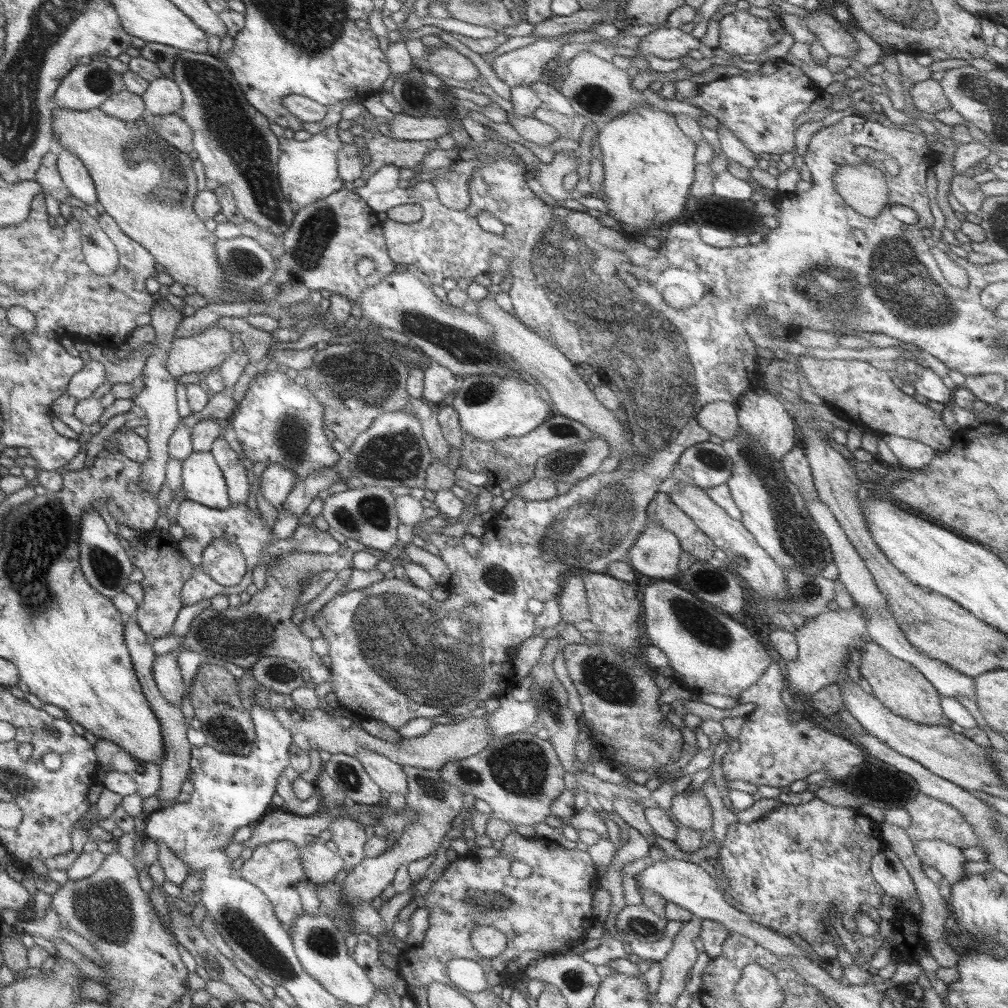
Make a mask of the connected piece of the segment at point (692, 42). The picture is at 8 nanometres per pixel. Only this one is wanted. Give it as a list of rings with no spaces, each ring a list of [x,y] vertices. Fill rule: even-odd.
[[[659,28],[643,36],[639,42],[639,52],[649,52],[661,60],[673,60],[685,56],[689,50],[699,48],[699,38],[681,32],[679,28]]]

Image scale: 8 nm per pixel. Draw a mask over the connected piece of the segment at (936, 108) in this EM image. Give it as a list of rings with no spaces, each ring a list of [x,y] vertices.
[[[923,80],[917,84],[911,84],[909,90],[905,92],[913,104],[913,108],[917,108],[917,112],[925,112],[925,114],[935,114],[941,110],[949,110],[949,104],[939,88],[939,82],[933,80]]]

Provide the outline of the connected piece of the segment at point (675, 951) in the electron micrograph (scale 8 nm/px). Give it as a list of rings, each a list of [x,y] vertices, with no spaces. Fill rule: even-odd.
[[[691,918],[681,926],[671,942],[669,954],[659,962],[661,972],[657,972],[655,980],[655,1002],[659,1004],[675,1004],[677,996],[683,994],[685,984],[689,980],[689,970],[695,964],[697,950],[693,942],[701,932],[701,918]]]

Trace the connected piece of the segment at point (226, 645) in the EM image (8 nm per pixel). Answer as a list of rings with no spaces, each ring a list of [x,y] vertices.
[[[343,544],[339,550],[331,556],[319,556],[319,554],[285,554],[275,564],[267,568],[267,582],[265,588],[249,598],[247,604],[241,604],[237,608],[227,608],[223,612],[215,612],[211,608],[205,608],[201,614],[197,614],[189,626],[189,632],[183,636],[183,650],[199,652],[203,658],[213,656],[215,660],[231,662],[241,668],[253,666],[261,658],[273,658],[279,656],[281,660],[291,660],[299,668],[305,668],[309,672],[311,684],[319,686],[325,684],[331,672],[327,666],[319,662],[319,656],[311,652],[311,640],[303,638],[299,634],[299,628],[291,624],[291,614],[295,600],[303,588],[299,582],[307,576],[319,576],[321,572],[341,572],[341,568],[353,568],[353,552]]]

